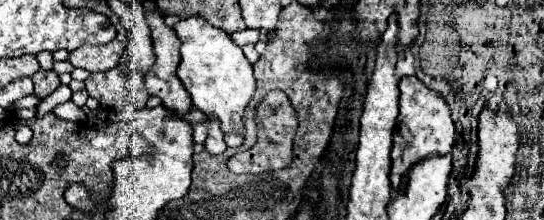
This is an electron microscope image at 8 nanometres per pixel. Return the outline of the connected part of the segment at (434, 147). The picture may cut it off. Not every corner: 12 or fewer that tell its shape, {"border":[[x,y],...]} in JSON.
{"border":[[415,76],[399,82],[391,186],[449,154],[447,102]]}

